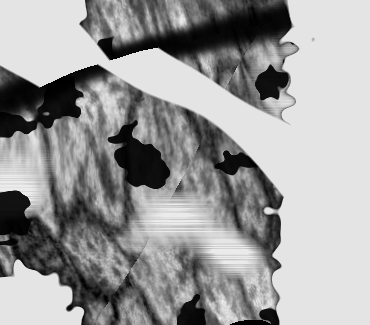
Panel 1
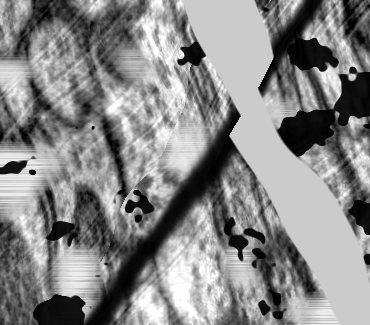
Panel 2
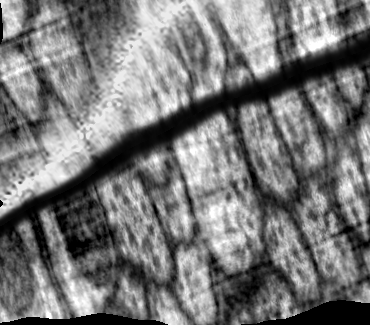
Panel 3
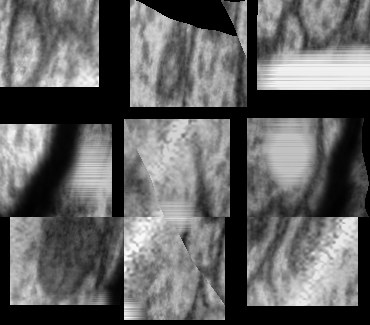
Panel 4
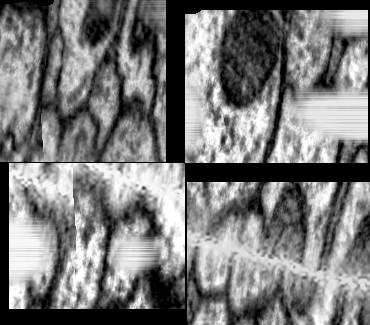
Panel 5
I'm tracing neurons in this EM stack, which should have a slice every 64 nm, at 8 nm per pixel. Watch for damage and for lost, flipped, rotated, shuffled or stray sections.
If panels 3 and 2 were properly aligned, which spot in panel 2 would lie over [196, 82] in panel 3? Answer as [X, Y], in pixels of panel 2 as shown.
[209, 111]

